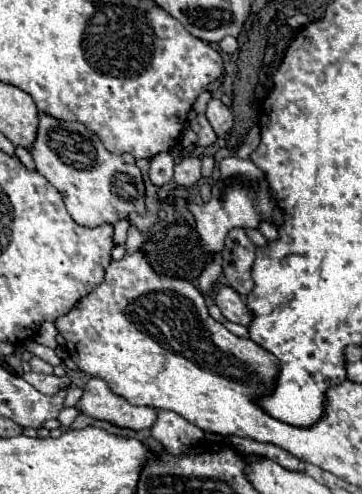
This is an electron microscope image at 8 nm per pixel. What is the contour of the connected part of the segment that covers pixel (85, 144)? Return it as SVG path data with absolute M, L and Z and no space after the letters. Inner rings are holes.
M39 114L39 128L37 128L37 138L33 142L33 146L29 148L37 172L41 176L45 176L63 196L63 202L67 206L67 212L71 214L71 218L81 224L81 226L99 226L103 222L115 224L119 218L129 216L131 212L145 212L145 196L143 196L143 180L141 180L141 172L135 164L127 164L121 156L111 154L103 142L97 138L97 134L89 132L81 122L65 122L65 120L57 120L53 116L47 114Z

